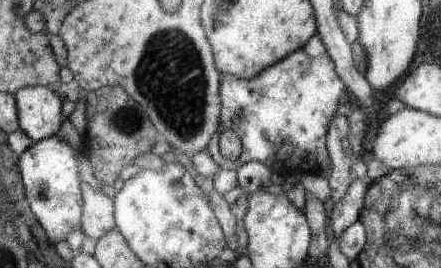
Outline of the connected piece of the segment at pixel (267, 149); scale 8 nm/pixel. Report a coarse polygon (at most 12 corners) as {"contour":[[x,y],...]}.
{"contour":[[318,32],[254,79],[224,73],[224,127],[240,157],[281,174],[321,174],[348,97],[354,181],[366,111]]}

